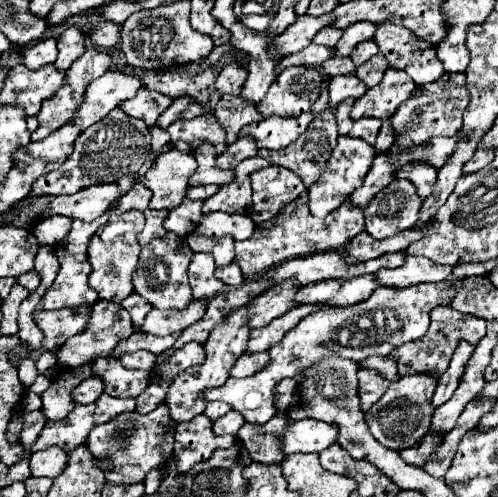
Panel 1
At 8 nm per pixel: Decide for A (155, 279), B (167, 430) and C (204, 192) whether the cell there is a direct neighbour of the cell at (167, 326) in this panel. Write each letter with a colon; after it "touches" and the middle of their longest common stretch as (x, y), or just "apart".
A: touches (173, 308)
B: apart
C: apart

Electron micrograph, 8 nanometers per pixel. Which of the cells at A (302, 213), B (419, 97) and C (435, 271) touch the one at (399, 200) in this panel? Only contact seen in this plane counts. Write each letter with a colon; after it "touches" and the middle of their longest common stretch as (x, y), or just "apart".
A: touches (364, 219)
B: touches (378, 192)
C: apart

